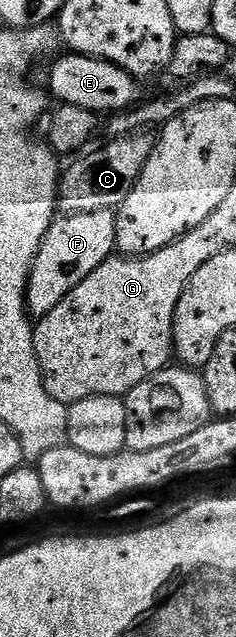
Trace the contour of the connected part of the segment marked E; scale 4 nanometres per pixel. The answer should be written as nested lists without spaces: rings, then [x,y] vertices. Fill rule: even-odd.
[[[63,52],[52,64],[51,71],[47,74],[47,86],[50,97],[54,101],[56,98],[56,103],[73,108],[85,108],[85,112],[93,112],[97,116],[118,114],[140,105],[141,102],[140,79],[134,78],[117,64],[100,58],[86,58],[84,54],[74,52]]]

